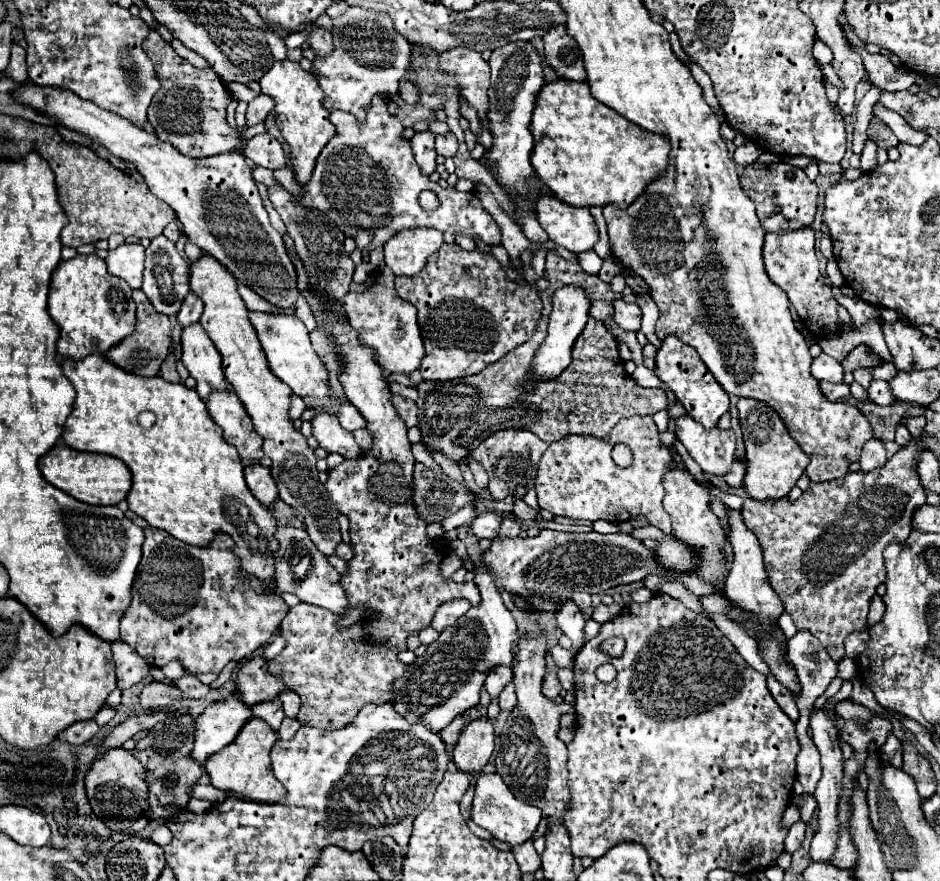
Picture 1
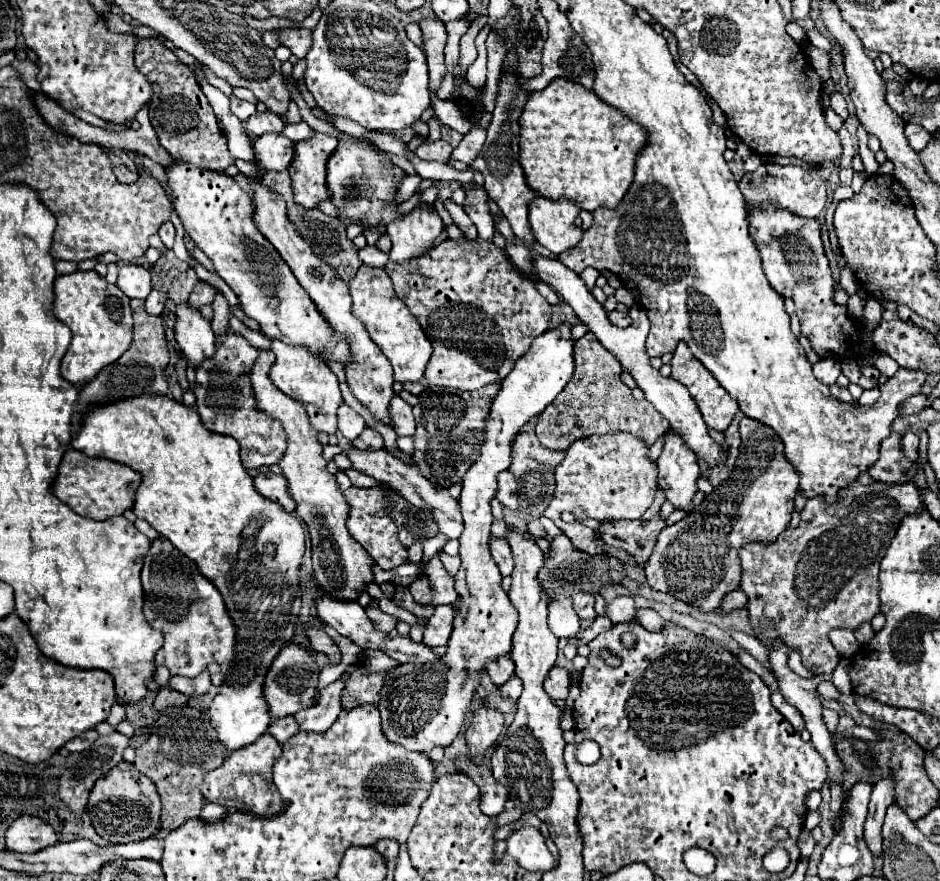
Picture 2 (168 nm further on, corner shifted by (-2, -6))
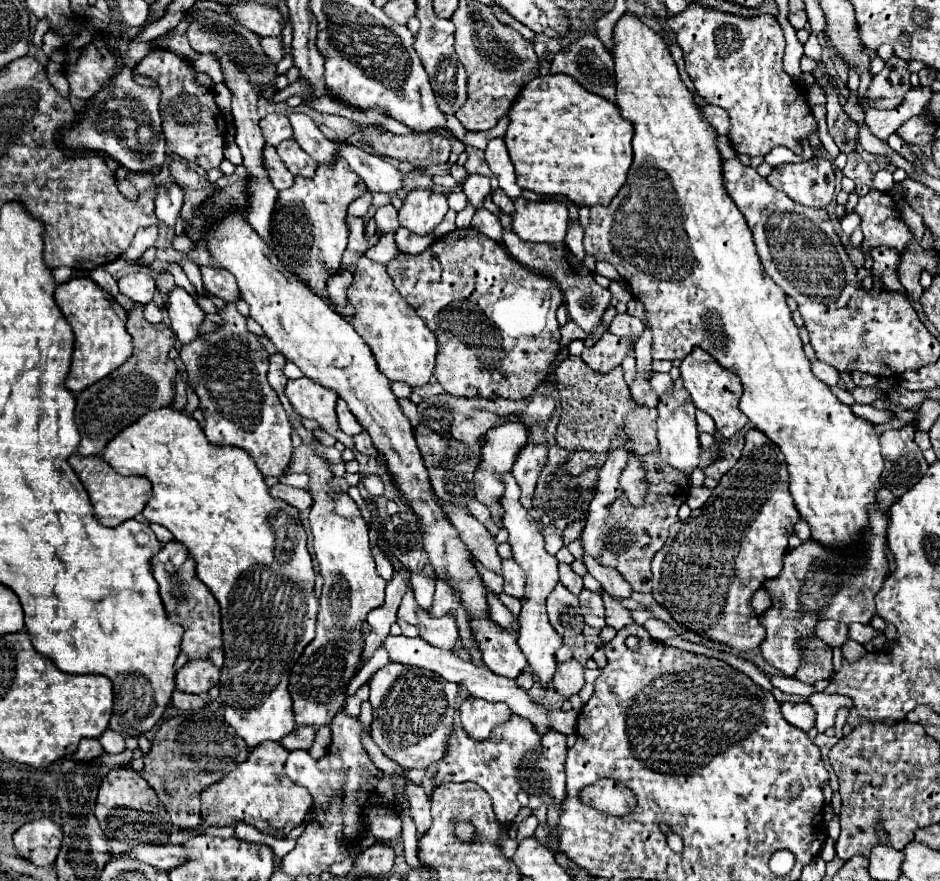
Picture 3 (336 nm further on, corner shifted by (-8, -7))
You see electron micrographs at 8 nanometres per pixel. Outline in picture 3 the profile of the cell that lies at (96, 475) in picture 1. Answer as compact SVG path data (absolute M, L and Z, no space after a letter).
M72 454L68 458L68 464L72 470L76 472L80 482L84 484L92 508L94 508L94 518L102 524L102 526L118 526L120 522L134 518L136 514L140 514L150 498L152 486L144 476L122 476L118 472L114 472L100 456L80 456L80 454Z

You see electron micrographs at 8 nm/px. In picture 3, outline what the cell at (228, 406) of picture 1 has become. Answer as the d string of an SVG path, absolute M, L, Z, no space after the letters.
M234 302L224 310L218 310L218 314L224 318L224 326L200 336L200 340L194 340L180 350L190 386L200 398L206 438L212 444L244 448L264 476L282 476L294 450L290 440L292 426L284 406L266 380L268 352L256 336L248 332L246 318L236 310Z

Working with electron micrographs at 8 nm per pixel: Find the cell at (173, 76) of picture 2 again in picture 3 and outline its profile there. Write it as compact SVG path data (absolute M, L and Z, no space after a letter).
M156 48L138 62L136 72L154 78L162 90L160 114L162 114L162 130L166 136L168 152L180 156L190 164L200 164L206 170L220 168L224 160L226 122L220 108L214 102L214 92L194 82L190 72L190 62L186 58L176 56L170 50Z

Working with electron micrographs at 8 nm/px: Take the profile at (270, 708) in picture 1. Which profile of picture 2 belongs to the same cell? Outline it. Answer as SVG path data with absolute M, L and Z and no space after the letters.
M294 717L276 719L276 721L272 721L268 733L270 733L272 737L276 737L278 743L286 743L286 739L290 739L290 737L294 737L294 735L298 733L298 723L296 723Z

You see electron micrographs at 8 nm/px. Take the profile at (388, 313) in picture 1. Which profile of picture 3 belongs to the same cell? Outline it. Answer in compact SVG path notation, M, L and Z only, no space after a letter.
M362 256L354 270L354 282L348 290L348 298L352 300L354 314L346 320L354 326L354 330L368 342L380 372L388 380L406 382L408 386L424 386L432 378L434 362L436 362L436 336L428 330L424 320L414 312L414 308L402 300L392 278L386 272L386 266L368 260Z

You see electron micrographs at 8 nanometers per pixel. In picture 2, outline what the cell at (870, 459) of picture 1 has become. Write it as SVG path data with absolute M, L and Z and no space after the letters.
M892 433L882 441L880 459L868 469L874 481L890 485L912 481L916 471L918 471L916 461L910 461L906 459L906 455L902 455L902 435L898 433Z

